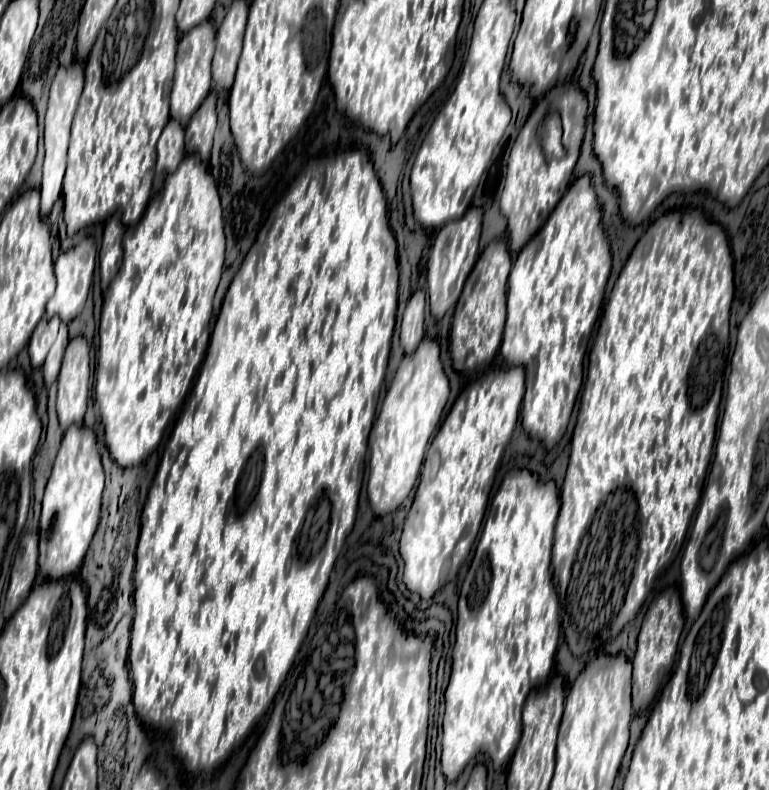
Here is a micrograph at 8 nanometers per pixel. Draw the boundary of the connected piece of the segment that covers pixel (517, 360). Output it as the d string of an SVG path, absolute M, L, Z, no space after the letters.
M583 174L569 186L565 196L559 200L557 208L551 212L549 220L541 226L541 230L537 230L537 234L531 236L525 248L521 248L509 274L507 318L501 342L501 356L509 366L525 368L527 380L521 406L521 424L525 432L529 432L533 438L543 440L547 448L553 448L567 428L573 400L581 382L583 356L601 310L609 272L611 250L605 238L605 230L601 226L599 200L593 190L591 176Z

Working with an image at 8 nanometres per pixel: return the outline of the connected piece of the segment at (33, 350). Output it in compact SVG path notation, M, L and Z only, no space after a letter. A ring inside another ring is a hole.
M41 318L41 324L37 324L37 328L33 330L33 336L29 340L29 356L31 356L31 364L35 368L43 366L43 360L57 336L57 328L59 328L61 320L45 320Z

